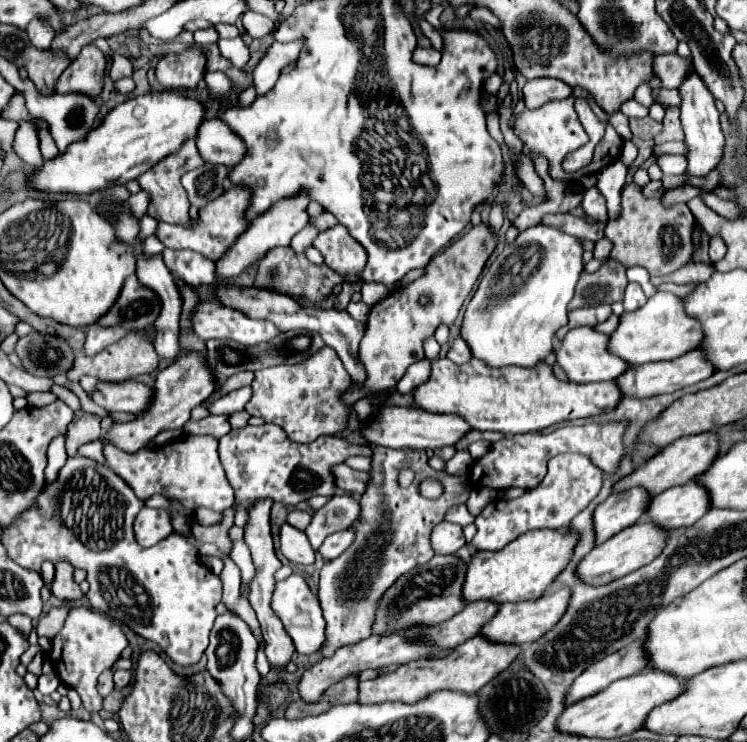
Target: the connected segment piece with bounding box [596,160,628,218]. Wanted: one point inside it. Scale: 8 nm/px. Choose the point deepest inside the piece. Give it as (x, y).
(609, 181)

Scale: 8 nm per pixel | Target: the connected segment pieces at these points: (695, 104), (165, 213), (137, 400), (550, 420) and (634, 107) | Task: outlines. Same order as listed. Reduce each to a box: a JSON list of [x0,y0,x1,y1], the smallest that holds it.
[[662,70,724,190],[138,140,204,224],[92,380,154,416],[412,356,622,434],[620,100,648,118]]

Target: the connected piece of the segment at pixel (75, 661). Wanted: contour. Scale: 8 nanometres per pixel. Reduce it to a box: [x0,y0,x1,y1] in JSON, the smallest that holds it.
[48,606,128,712]

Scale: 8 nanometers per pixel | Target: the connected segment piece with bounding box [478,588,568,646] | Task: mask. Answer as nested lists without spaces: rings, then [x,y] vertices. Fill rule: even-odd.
[[[560,588],[554,594],[548,594],[538,600],[530,600],[530,602],[500,604],[496,616],[490,622],[486,622],[478,634],[490,642],[496,642],[496,644],[520,646],[520,644],[540,638],[548,628],[552,628],[556,624],[556,620],[560,620],[560,616],[564,614],[566,606],[568,606],[568,588]]]

